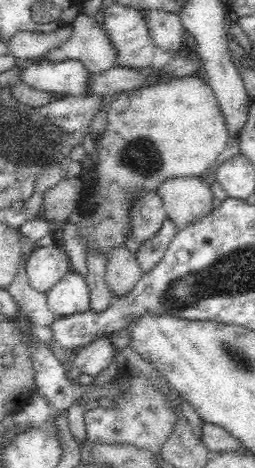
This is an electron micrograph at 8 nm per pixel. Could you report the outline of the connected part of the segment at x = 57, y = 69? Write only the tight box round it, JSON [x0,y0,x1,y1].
[20,60,88,96]

